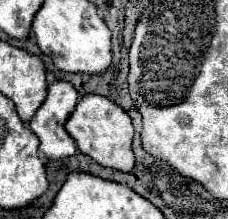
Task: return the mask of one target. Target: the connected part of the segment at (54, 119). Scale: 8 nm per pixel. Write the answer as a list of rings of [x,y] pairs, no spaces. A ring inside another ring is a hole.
[[[58,80],[48,86],[46,100],[30,120],[30,128],[40,140],[38,150],[46,160],[62,160],[78,152],[76,142],[64,130],[64,124],[74,112],[76,104],[78,92],[72,84]]]

